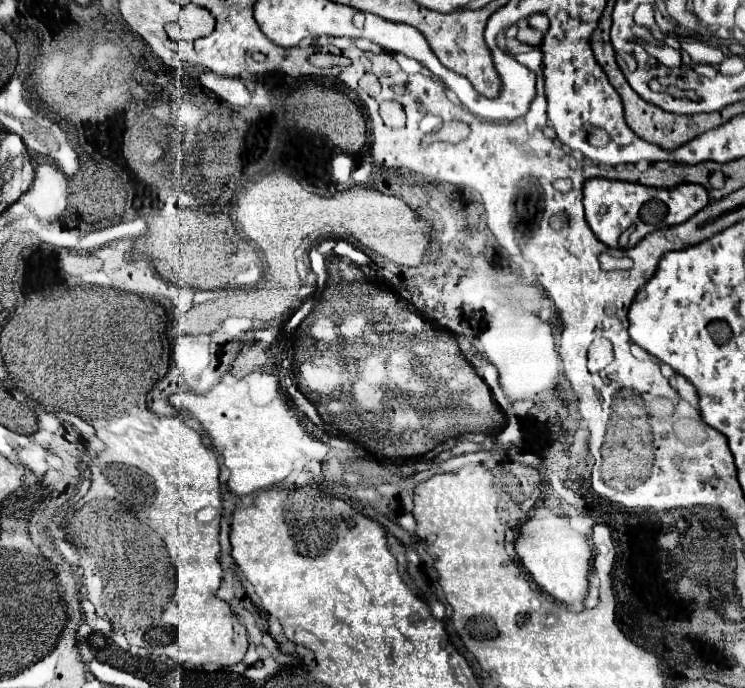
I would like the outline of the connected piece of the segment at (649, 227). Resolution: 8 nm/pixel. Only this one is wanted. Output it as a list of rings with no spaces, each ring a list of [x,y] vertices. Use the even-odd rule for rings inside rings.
[[[592,178],[584,184],[584,210],[586,210],[588,226],[598,236],[598,240],[604,242],[608,248],[618,246],[618,236],[630,224],[636,224],[636,230],[630,236],[630,246],[634,246],[654,230],[686,222],[708,204],[710,204],[708,190],[700,184],[680,184],[670,190],[646,188],[646,186],[638,186],[630,182],[616,182],[616,180],[606,180],[606,178]],[[602,206],[606,206],[606,212],[602,212]]]

